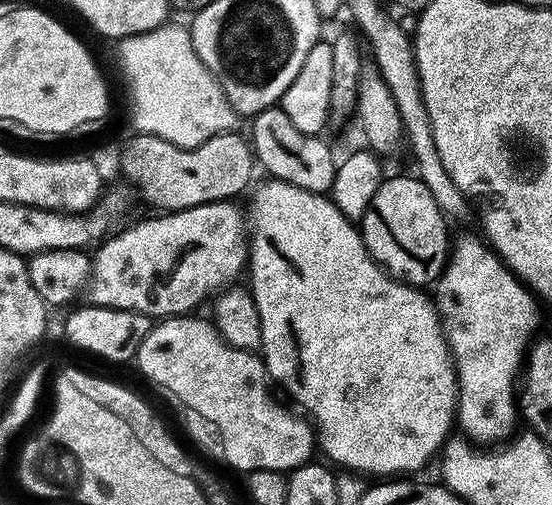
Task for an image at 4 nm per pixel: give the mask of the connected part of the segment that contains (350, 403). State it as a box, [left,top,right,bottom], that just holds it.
[249,178,457,478]

